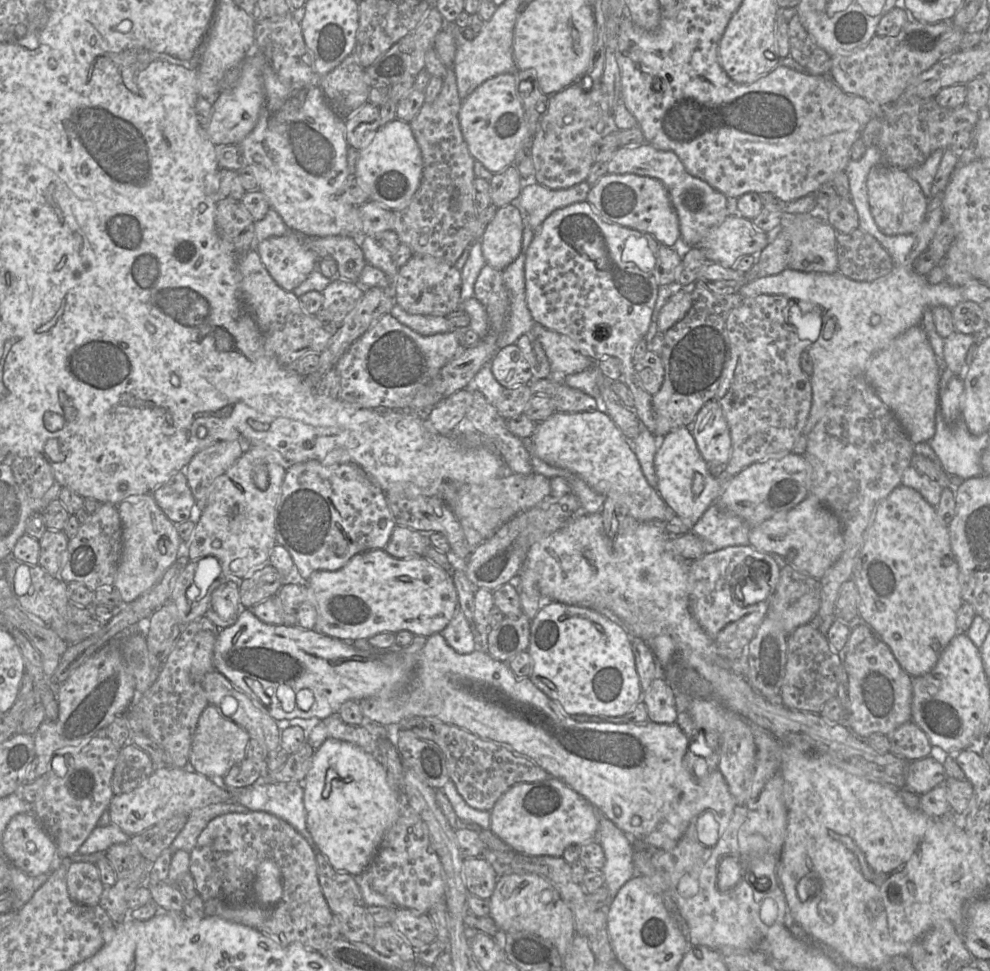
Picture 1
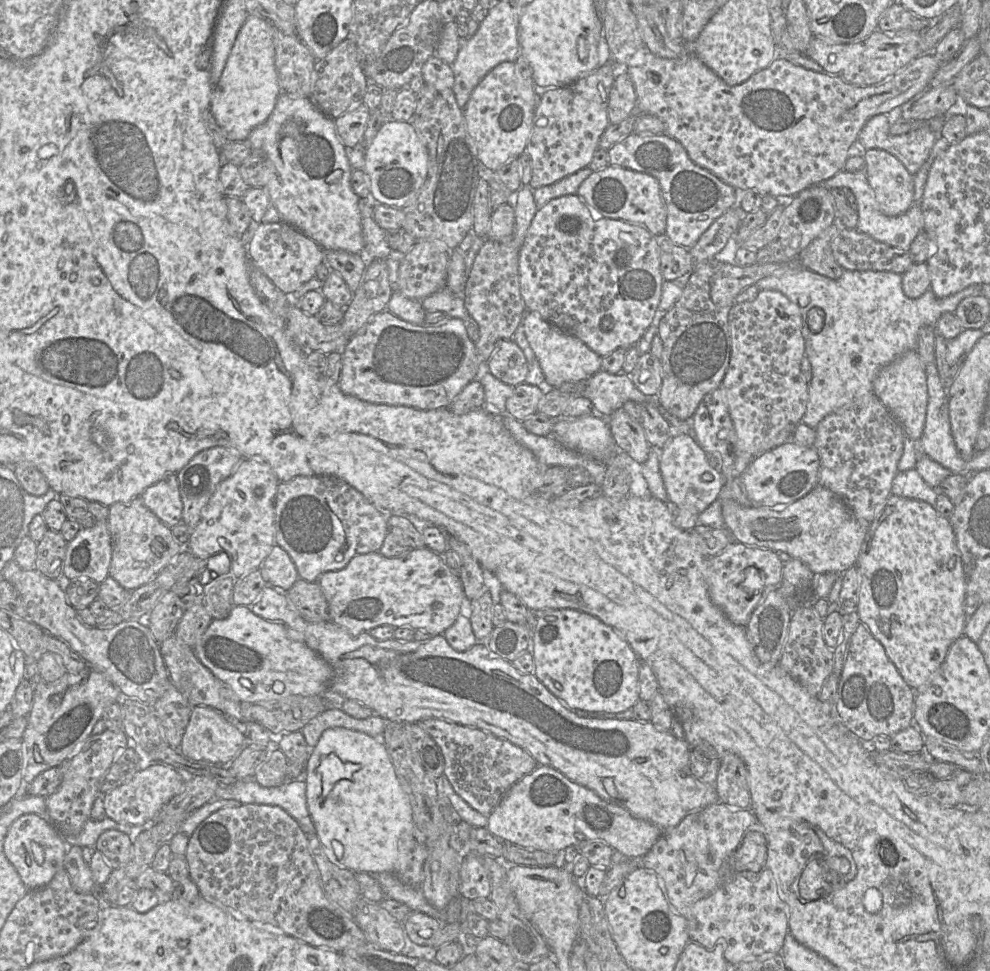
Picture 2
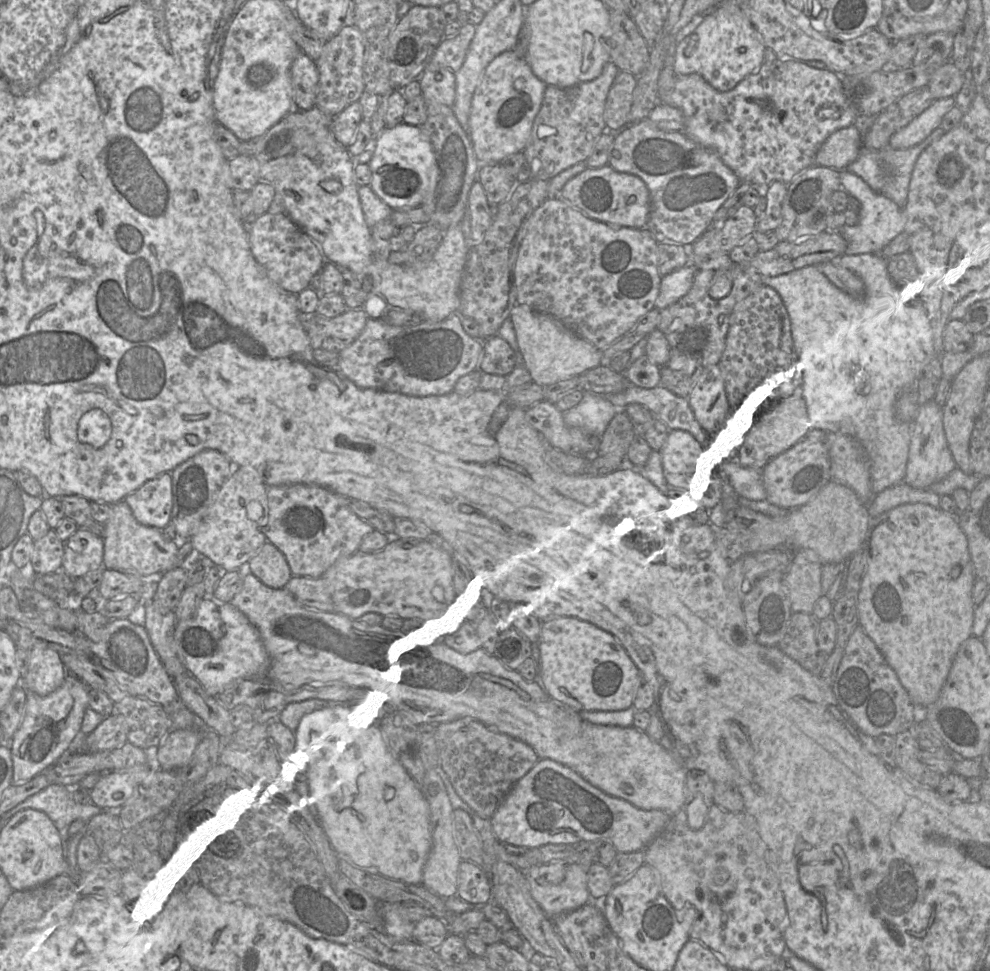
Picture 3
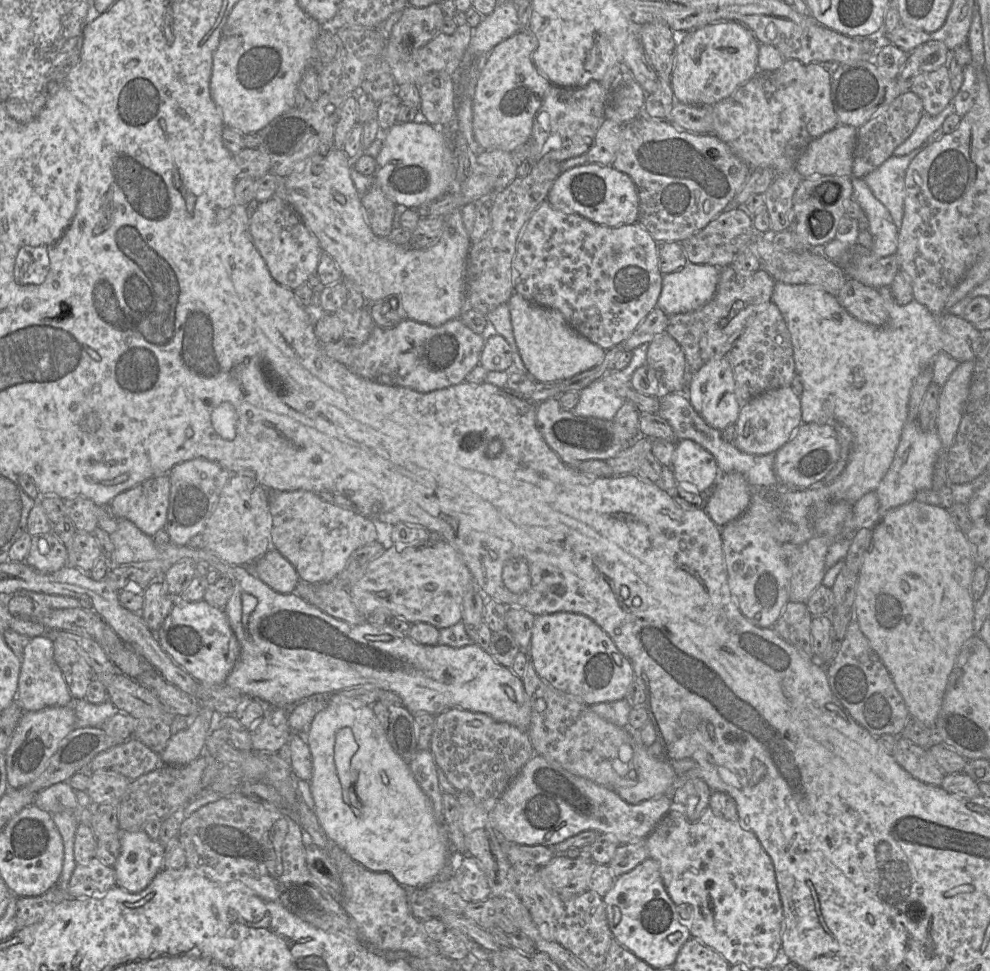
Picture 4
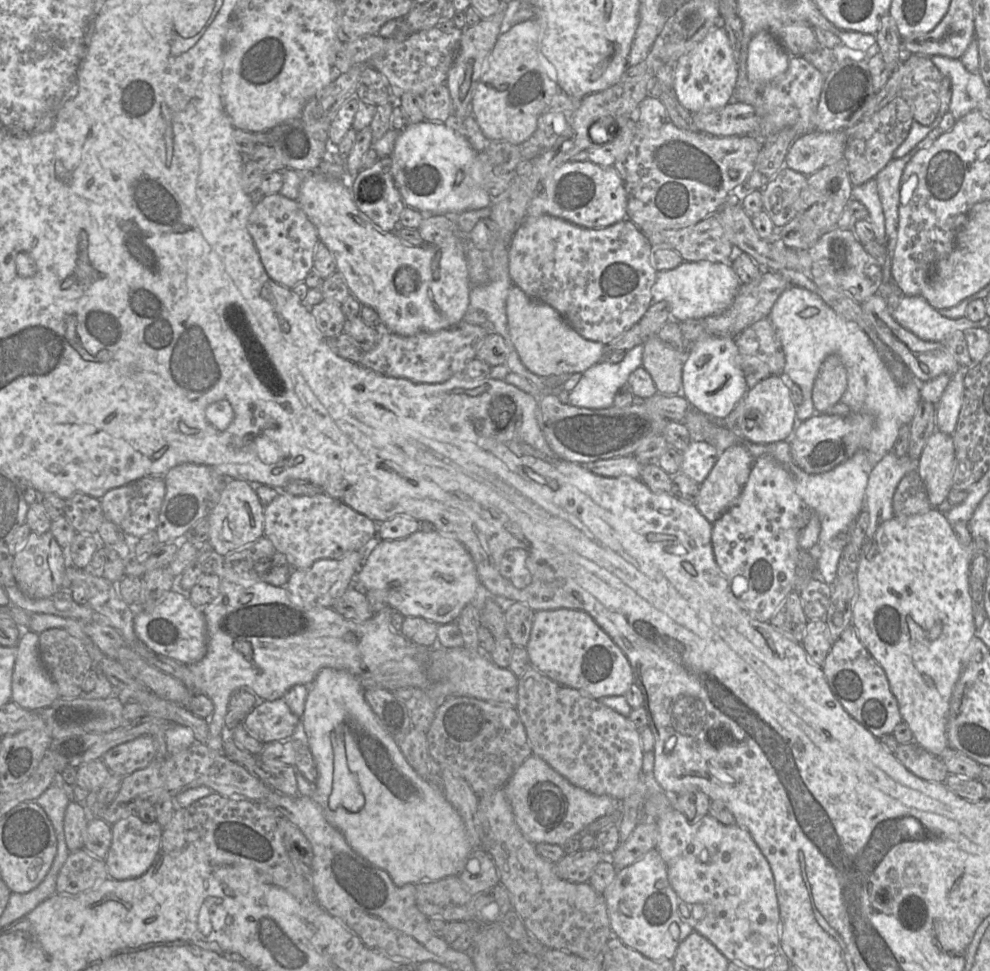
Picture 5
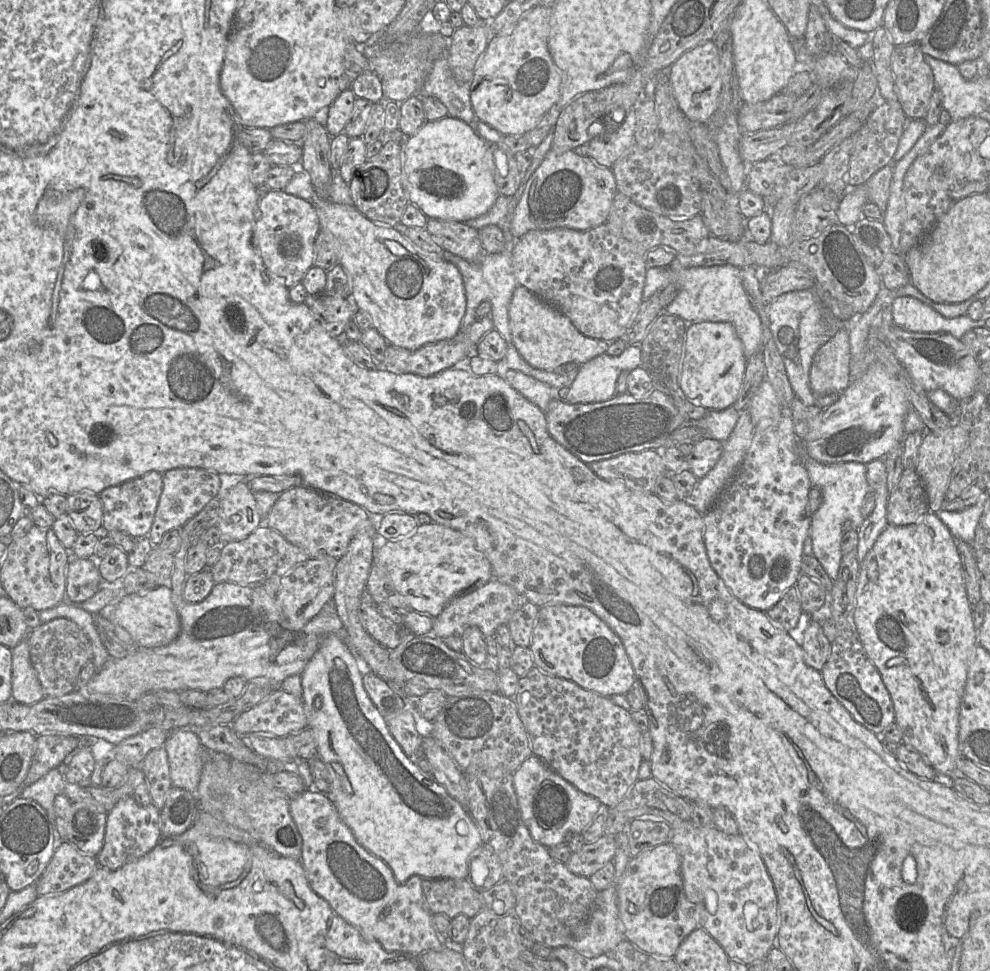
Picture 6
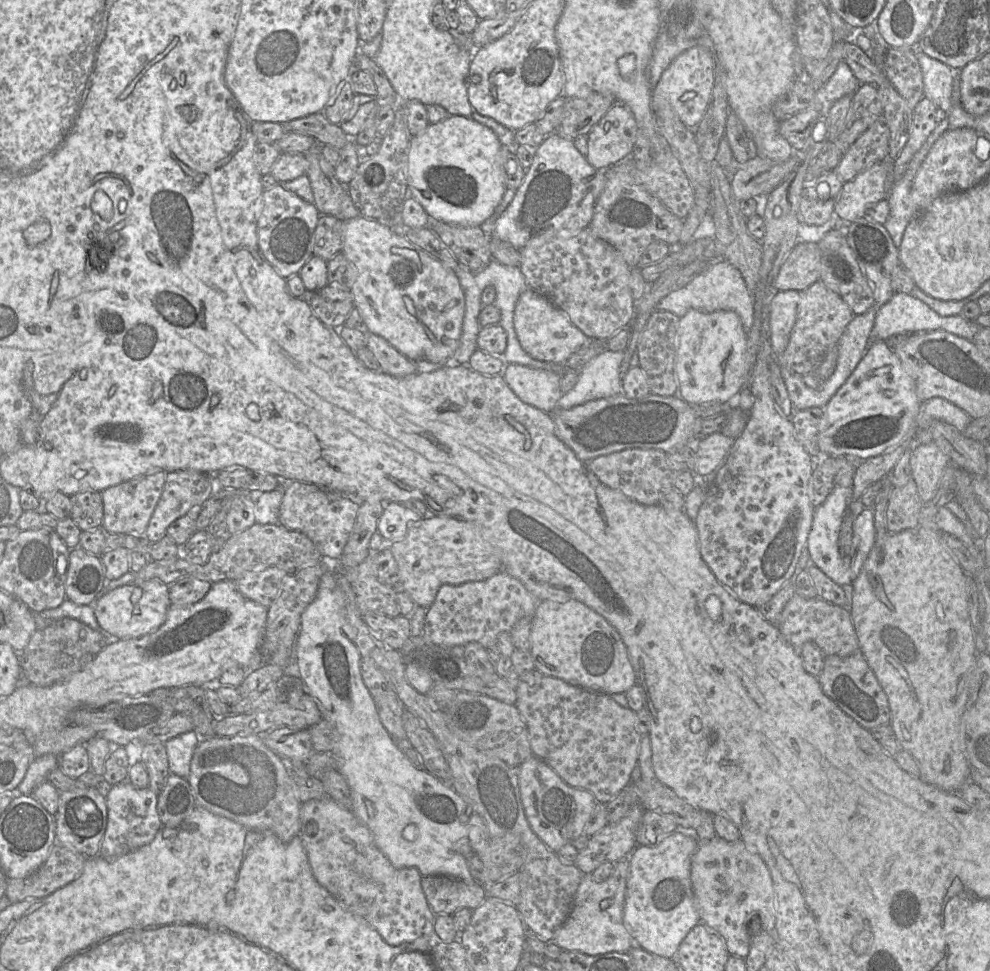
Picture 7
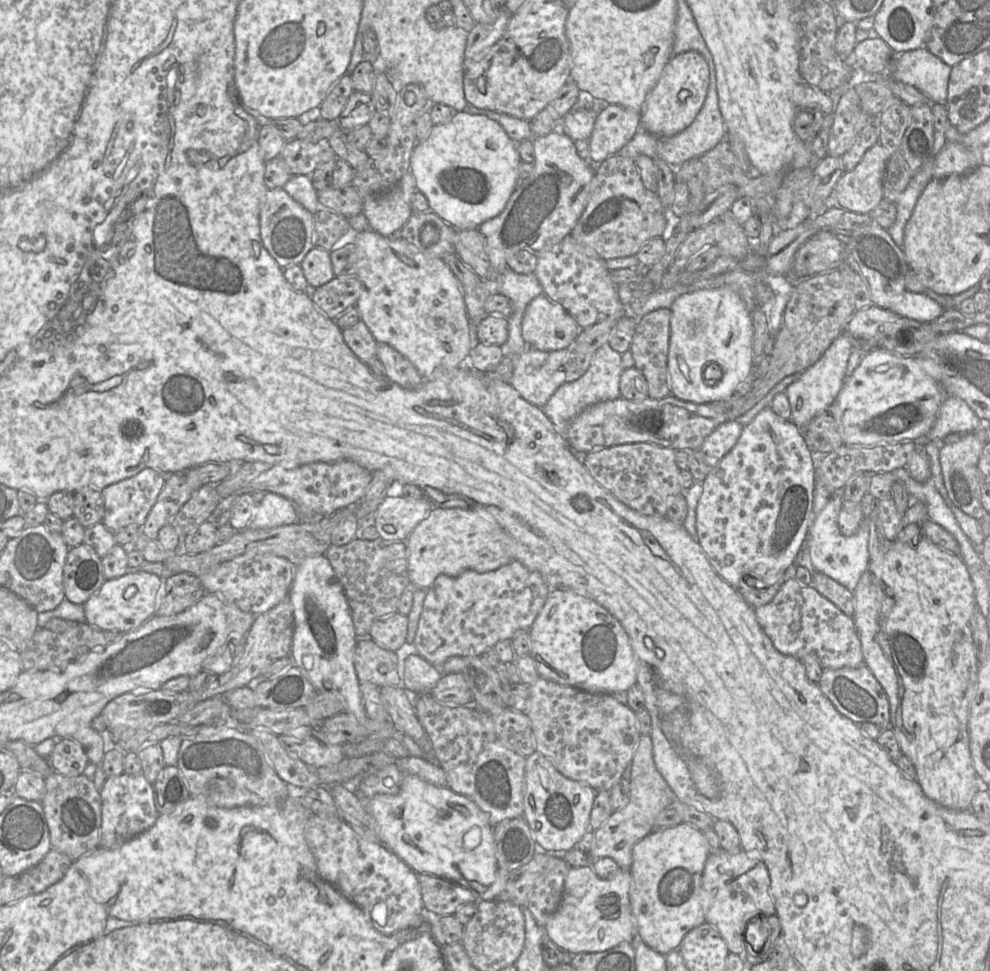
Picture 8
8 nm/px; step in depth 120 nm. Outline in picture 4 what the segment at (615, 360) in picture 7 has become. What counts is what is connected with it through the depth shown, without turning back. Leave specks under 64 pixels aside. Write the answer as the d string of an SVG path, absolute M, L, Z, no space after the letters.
M649 343L632 351L630 363L621 370L611 370L600 379L580 391L577 405L571 410L575 415L613 420L625 402L618 395L618 389L631 386L633 372L646 364Z

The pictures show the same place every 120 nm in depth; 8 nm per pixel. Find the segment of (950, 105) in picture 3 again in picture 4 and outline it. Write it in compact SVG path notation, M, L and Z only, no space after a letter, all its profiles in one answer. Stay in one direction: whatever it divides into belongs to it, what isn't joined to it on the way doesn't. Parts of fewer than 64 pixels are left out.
M951 103L937 115L931 116L924 113L912 134L894 150L893 154L896 156L907 155L922 146L932 133L941 129L945 119L953 113L954 105Z

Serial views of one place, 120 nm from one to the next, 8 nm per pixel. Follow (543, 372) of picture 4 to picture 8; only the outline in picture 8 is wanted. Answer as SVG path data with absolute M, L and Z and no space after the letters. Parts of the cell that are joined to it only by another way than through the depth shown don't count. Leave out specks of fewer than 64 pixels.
M544 293L529 302L521 324L523 340L529 348L540 351L567 348L580 331L575 319Z

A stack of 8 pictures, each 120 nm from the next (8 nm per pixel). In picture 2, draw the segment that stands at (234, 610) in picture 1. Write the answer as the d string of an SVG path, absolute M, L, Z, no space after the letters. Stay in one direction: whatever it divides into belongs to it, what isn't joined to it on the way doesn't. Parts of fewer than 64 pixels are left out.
M230 571L225 575L213 572L209 581L204 584L203 606L212 619L222 620L229 616L234 607L232 594L235 580L230 576Z

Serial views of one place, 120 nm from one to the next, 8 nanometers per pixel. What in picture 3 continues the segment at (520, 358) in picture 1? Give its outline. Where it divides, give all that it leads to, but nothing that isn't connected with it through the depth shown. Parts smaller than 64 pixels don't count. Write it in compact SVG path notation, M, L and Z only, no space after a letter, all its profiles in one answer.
M498 334L484 340L479 363L479 370L482 373L507 376L515 367L515 353L506 340Z

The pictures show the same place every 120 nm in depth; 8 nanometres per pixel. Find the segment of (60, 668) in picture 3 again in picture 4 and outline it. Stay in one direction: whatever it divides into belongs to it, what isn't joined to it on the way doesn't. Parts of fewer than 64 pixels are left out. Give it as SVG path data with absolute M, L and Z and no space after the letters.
M47 636L30 638L24 647L18 678L16 701L23 711L39 711L51 706L73 705L73 698L54 660L53 640Z

